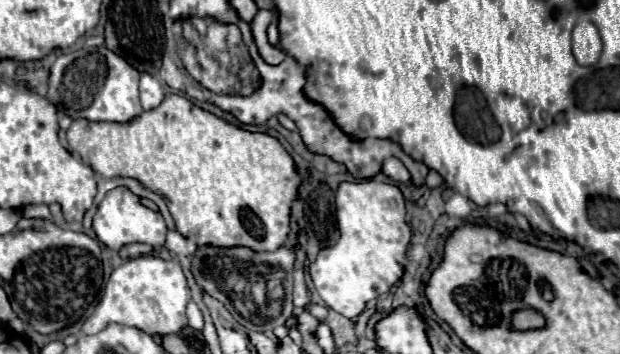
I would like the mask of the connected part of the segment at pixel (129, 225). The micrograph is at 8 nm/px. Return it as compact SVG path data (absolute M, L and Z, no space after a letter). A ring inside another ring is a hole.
M116 188L114 190L114 210L98 212L94 218L94 230L100 242L104 242L110 248L122 248L128 242L144 242L160 250L164 246L166 238L166 224L160 212L154 212L146 208L138 196L134 196L128 188ZM122 242L122 244L120 244Z

